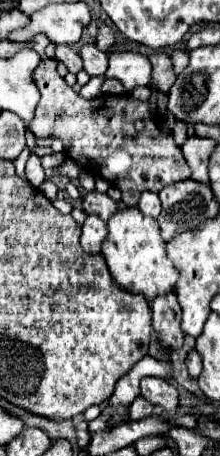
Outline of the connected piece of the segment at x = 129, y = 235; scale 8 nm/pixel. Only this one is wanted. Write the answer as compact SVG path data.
M127 206L127 208L119 208L107 220L107 230L109 234L101 246L101 254L107 260L113 280L121 288L127 288L131 292L137 290L145 294L149 300L153 300L153 296L165 294L175 288L179 274L165 252L165 242L161 238L155 218L145 218L135 206Z

